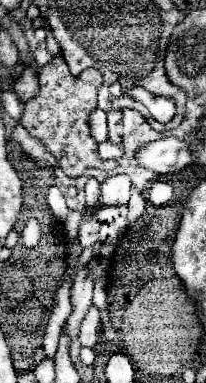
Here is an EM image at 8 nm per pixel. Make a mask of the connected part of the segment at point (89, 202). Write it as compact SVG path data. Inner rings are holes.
M90 177L90 179L88 179L88 183L86 183L84 191L86 191L86 209L88 209L88 211L92 211L92 209L100 207L100 203L98 203L100 183L98 183L94 177Z

